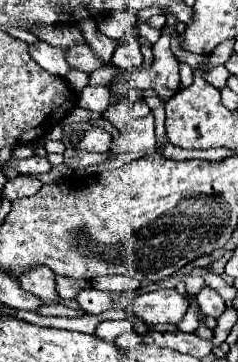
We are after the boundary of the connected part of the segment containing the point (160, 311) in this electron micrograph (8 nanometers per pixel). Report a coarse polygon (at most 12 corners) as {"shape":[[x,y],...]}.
{"shape":[[175,289],[139,295],[133,311],[149,325],[179,323],[189,303]]}

